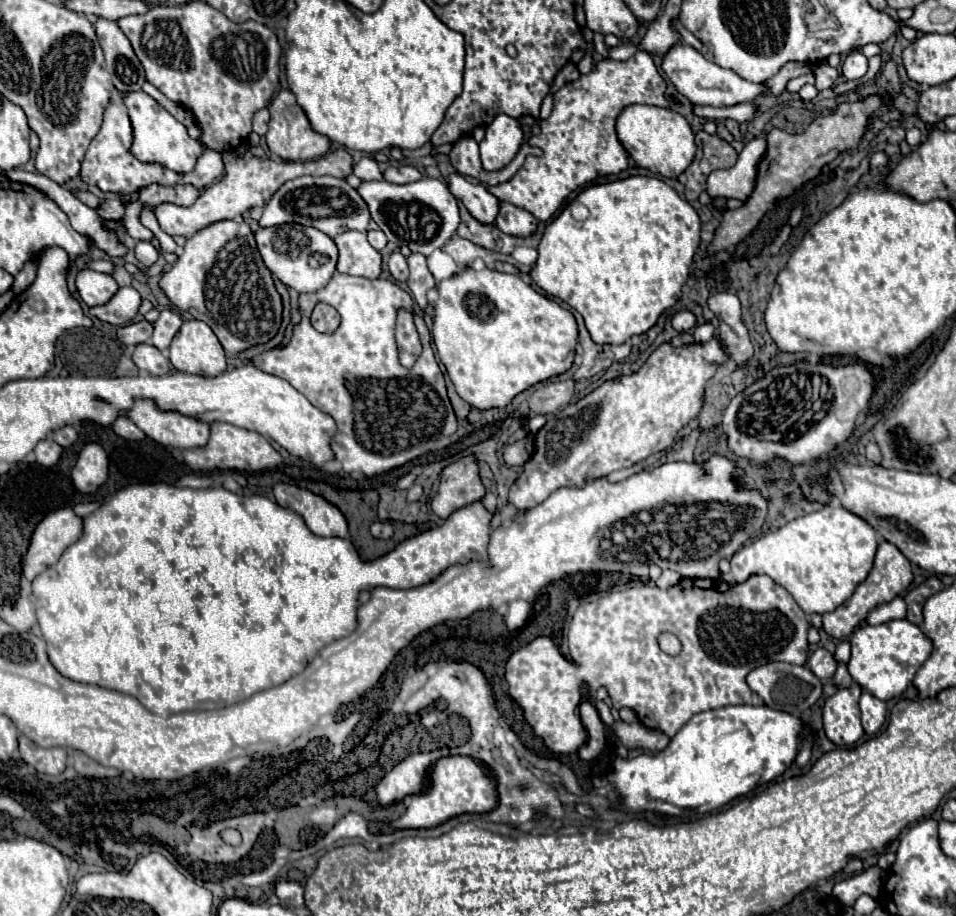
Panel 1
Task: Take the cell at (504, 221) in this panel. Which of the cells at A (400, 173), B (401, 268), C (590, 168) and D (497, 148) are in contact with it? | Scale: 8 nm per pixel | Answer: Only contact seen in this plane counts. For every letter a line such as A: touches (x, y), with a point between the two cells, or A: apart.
A: apart
B: apart
C: touches (521, 208)
D: apart

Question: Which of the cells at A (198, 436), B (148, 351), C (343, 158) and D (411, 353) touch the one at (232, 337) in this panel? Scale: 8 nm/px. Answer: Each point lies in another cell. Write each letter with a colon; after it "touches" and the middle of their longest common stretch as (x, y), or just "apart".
A: apart
B: apart
C: touches (214, 223)
D: apart

